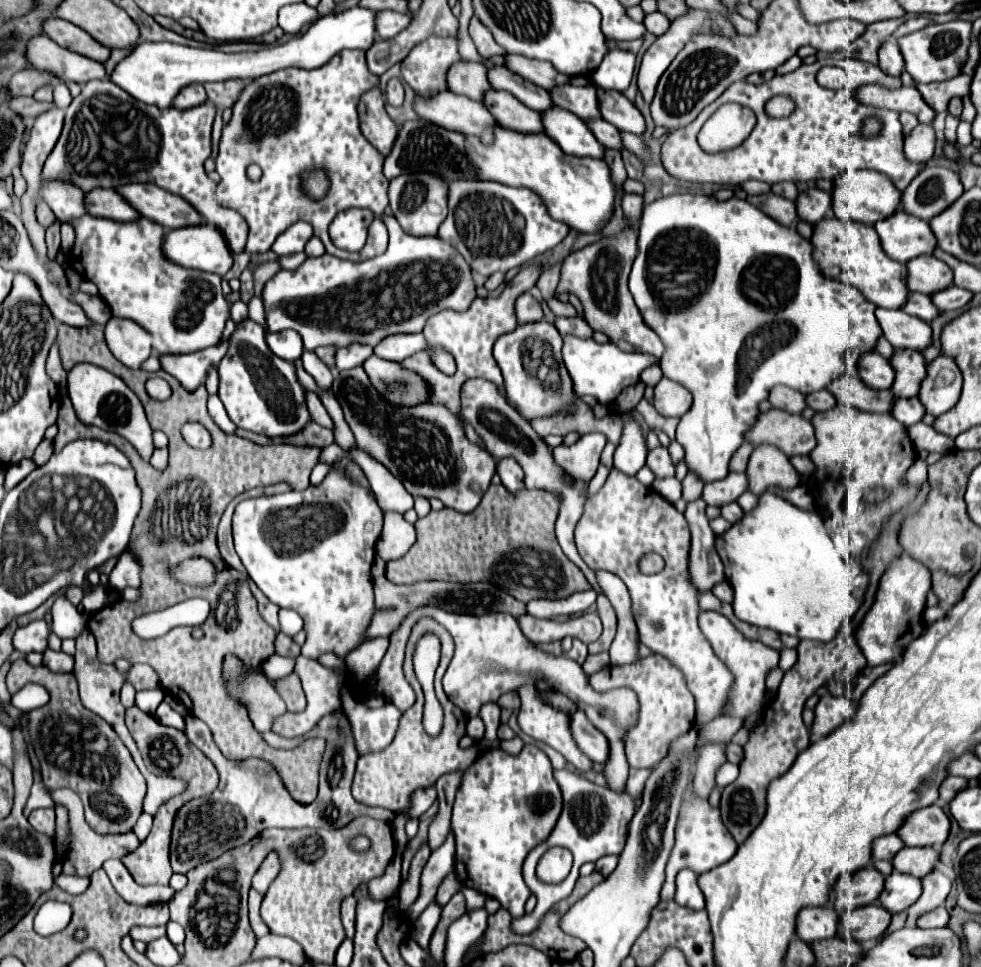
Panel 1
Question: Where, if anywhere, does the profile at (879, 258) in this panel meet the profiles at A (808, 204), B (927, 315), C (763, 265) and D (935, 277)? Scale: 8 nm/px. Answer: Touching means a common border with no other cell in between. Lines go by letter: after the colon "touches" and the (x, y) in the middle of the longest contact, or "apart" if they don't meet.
A: touches (823, 220)
B: touches (906, 301)
C: touches (815, 258)
D: touches (906, 278)

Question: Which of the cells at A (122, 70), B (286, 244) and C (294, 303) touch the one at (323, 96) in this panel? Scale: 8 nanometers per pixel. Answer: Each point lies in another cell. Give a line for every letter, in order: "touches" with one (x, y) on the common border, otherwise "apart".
A: touches (304, 67)
B: touches (291, 225)
C: touches (370, 257)

